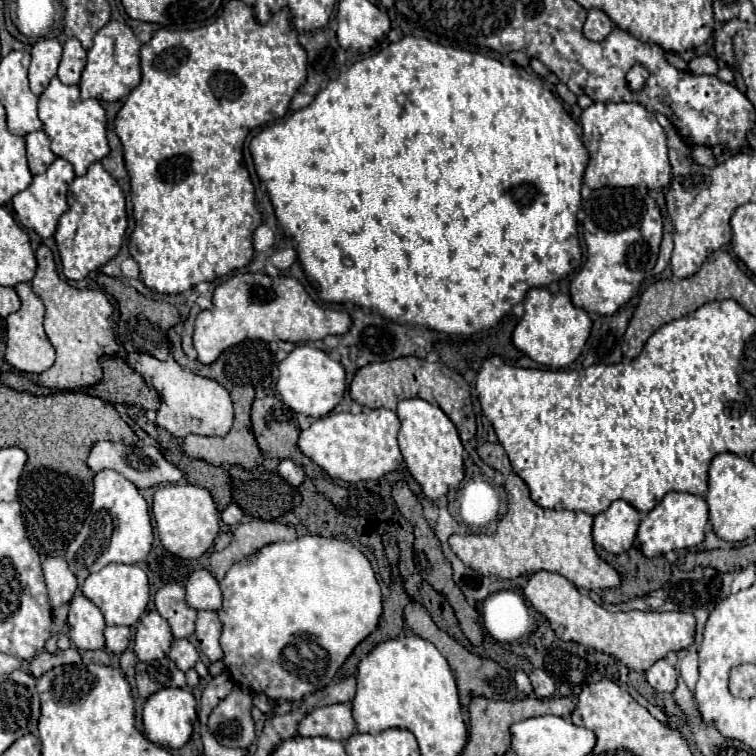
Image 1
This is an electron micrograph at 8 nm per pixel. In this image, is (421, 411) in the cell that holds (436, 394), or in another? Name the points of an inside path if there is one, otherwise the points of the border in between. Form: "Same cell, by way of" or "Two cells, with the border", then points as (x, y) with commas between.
Two cells, with the border (395, 411), (397, 404), (407, 398), (422, 398), (431, 404), (436, 404), (451, 419), (451, 422), (456, 426), (462, 443), (466, 445)

